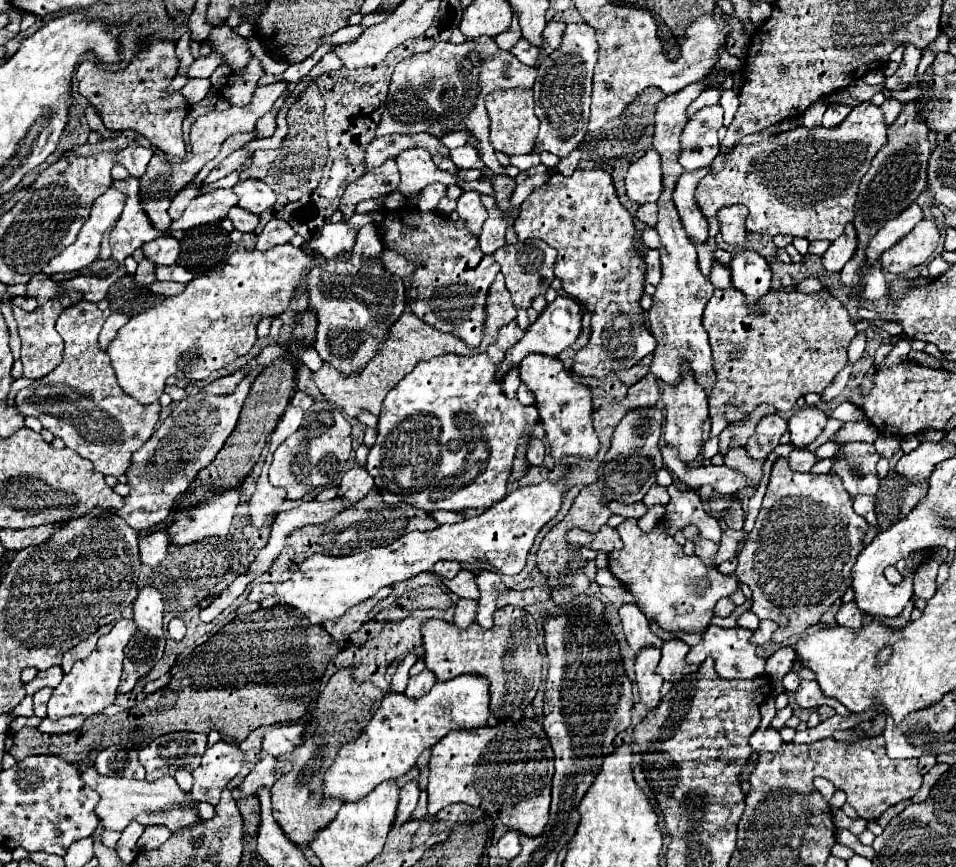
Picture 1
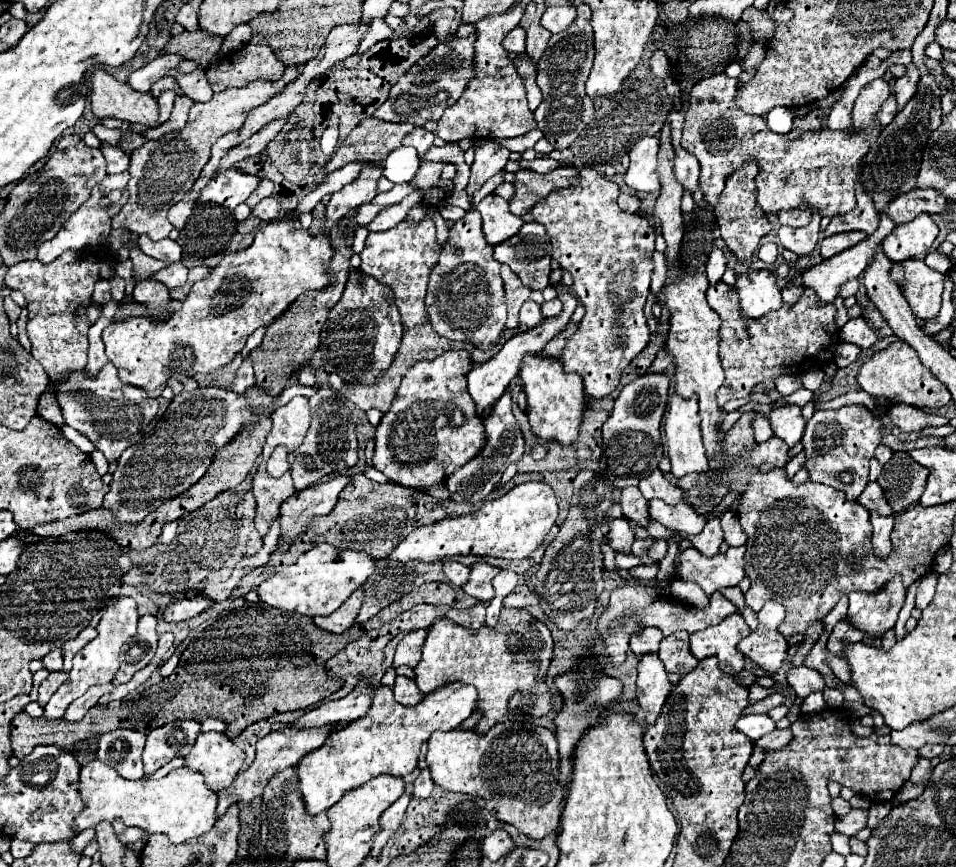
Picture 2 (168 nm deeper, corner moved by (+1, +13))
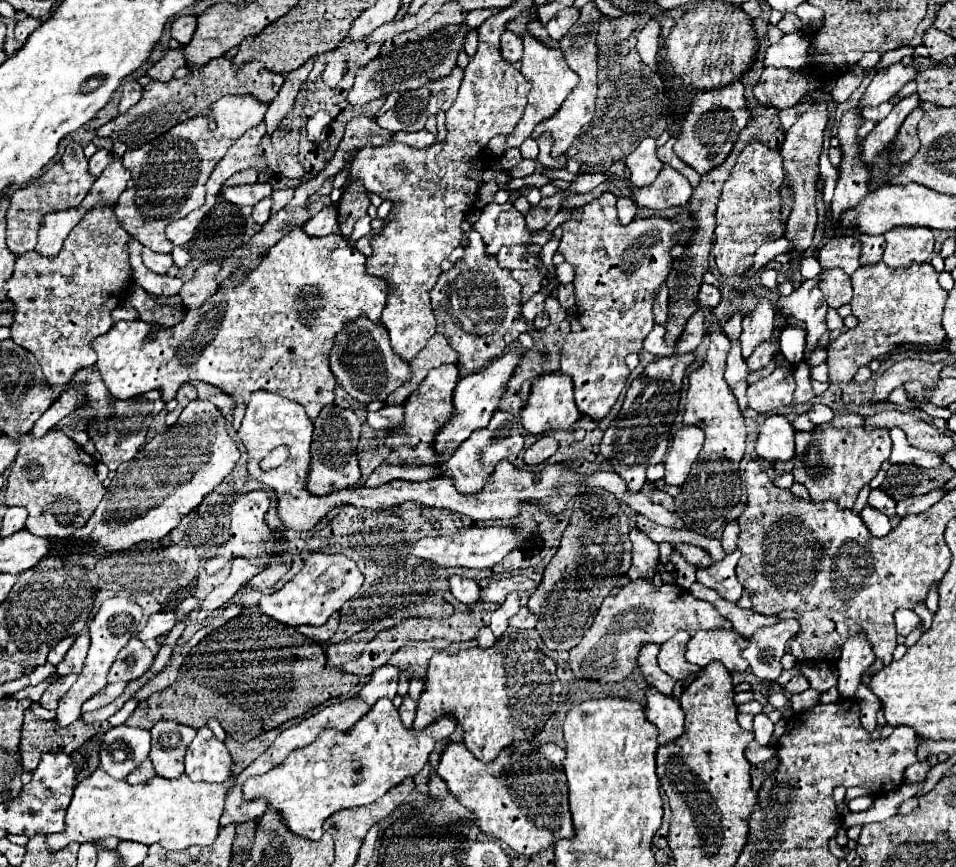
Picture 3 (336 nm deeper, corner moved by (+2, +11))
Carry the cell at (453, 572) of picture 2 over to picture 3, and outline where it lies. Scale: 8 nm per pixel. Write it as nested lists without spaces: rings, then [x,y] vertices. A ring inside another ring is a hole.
[[[453,575],[453,577],[449,579],[449,585],[451,585],[451,593],[453,593],[453,597],[455,597],[459,603],[471,607],[471,605],[475,605],[475,603],[479,601],[481,591],[479,591],[477,581],[467,579],[467,577]]]

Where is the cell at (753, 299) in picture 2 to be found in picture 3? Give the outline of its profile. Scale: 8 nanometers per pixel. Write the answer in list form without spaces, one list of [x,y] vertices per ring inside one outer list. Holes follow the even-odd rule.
[[[763,299],[759,301],[757,309],[743,319],[743,333],[741,333],[741,349],[743,349],[743,359],[747,359],[753,353],[753,347],[769,341],[775,329],[775,309],[773,305]]]

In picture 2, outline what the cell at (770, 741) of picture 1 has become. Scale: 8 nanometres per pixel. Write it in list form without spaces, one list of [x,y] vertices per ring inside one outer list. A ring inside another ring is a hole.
[[[744,715],[742,719],[738,719],[736,729],[742,731],[744,735],[748,735],[752,741],[756,741],[766,733],[772,733],[776,729],[776,725],[770,715]]]

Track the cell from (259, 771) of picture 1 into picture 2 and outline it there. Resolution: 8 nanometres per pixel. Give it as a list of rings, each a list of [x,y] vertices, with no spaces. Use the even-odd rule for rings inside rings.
[[[324,725],[324,727],[318,727],[318,729],[284,729],[284,731],[274,731],[270,735],[266,735],[264,739],[260,739],[256,743],[256,757],[252,761],[252,765],[248,769],[244,769],[244,773],[238,773],[234,783],[226,789],[222,789],[218,793],[218,809],[216,813],[218,815],[224,815],[226,809],[230,807],[230,803],[238,803],[238,801],[252,801],[254,797],[260,797],[264,793],[264,787],[266,783],[270,781],[270,777],[290,765],[296,765],[300,761],[300,757],[308,751],[314,751],[318,749],[326,737],[330,733],[330,725]]]

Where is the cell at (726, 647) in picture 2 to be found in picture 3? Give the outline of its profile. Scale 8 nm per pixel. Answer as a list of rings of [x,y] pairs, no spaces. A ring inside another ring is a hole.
[[[697,631],[685,651],[685,659],[693,665],[707,667],[711,661],[723,663],[729,671],[747,671],[749,663],[741,657],[747,639],[731,631]]]

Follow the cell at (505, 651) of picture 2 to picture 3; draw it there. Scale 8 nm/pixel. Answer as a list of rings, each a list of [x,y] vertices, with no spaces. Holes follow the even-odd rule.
[[[513,633],[489,649],[473,647],[457,655],[435,653],[413,727],[423,731],[441,715],[453,715],[465,733],[465,747],[483,763],[491,763],[501,749],[515,741],[531,741],[543,729],[547,719],[557,711],[561,683],[555,675],[551,657],[537,649],[527,635]]]

